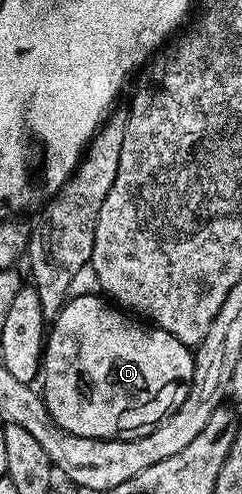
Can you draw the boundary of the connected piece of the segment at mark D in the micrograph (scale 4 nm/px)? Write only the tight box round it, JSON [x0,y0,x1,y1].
[41,294,194,439]

